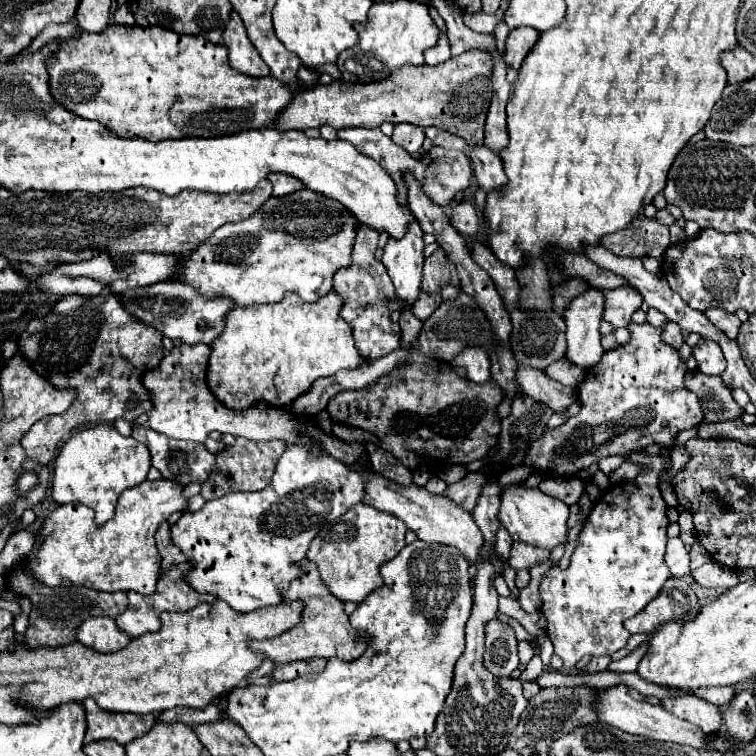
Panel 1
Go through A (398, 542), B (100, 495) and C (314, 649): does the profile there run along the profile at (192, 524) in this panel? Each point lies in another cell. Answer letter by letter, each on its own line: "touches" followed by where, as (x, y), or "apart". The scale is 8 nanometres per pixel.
A: touches (329, 522)
B: apart
C: touches (291, 580)

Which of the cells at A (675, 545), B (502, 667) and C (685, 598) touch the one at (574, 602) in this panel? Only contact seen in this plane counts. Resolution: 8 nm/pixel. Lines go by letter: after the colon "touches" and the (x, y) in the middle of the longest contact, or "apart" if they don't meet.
A: touches (664, 558)
B: apart
C: touches (643, 608)

